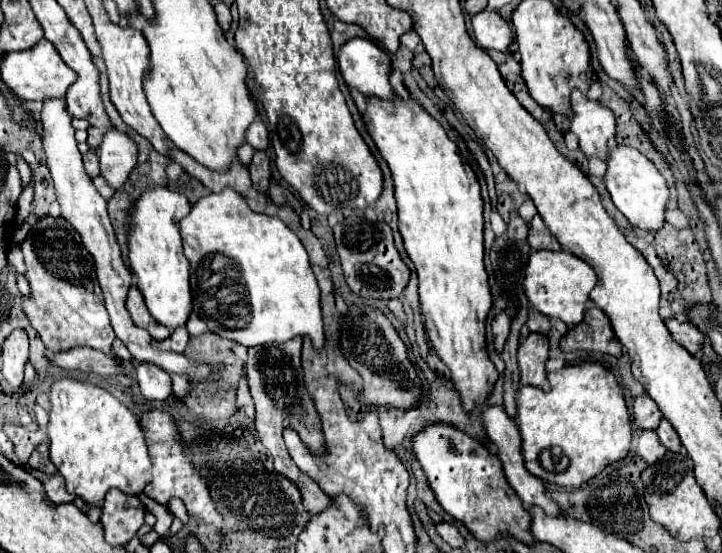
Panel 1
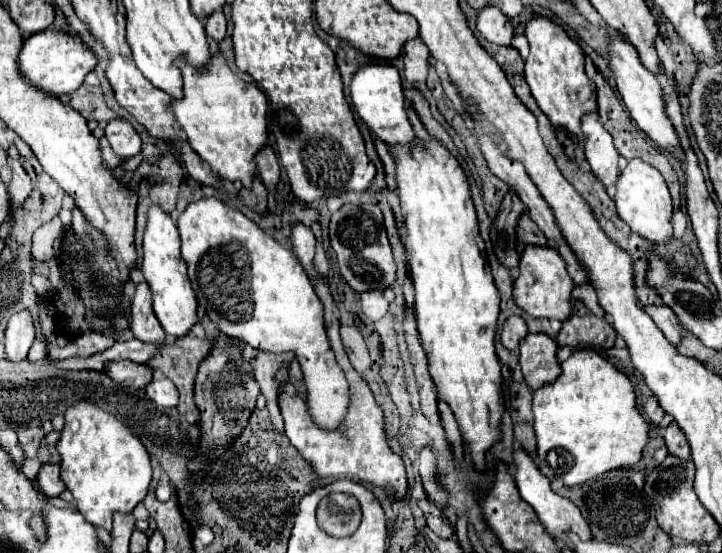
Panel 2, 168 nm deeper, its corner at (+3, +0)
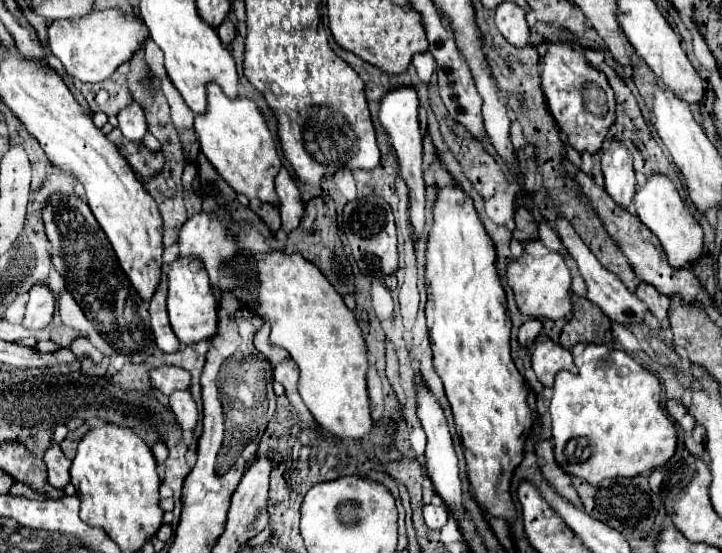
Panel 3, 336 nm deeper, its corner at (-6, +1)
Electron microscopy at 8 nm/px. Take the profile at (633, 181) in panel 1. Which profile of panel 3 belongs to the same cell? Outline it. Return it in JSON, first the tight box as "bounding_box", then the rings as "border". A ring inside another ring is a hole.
{"bounding_box":[633,175,703,269],"border":[[[653,175],[645,183],[645,187],[641,187],[635,193],[633,203],[637,207],[637,217],[661,241],[671,267],[689,269],[701,259],[701,255],[703,255],[703,229],[693,219],[693,215],[689,213],[689,209],[683,203],[679,191],[665,175]]]}

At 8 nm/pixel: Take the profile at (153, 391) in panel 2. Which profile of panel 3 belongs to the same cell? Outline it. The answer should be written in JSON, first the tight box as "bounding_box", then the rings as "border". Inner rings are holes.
{"bounding_box":[169,391,197,431],"border":[[[175,391],[173,395],[169,395],[169,405],[171,411],[175,413],[175,419],[181,427],[181,431],[193,431],[197,425],[197,405],[191,397],[189,391]]]}

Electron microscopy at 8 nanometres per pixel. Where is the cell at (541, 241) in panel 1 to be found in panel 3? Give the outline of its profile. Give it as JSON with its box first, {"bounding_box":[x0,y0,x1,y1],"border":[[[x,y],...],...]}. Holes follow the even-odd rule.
{"bounding_box":[513,207,539,243],"border":[[[519,207],[515,213],[515,229],[513,229],[513,237],[521,243],[527,243],[531,239],[539,239],[537,235],[537,221],[531,215],[531,211],[527,207]]]}

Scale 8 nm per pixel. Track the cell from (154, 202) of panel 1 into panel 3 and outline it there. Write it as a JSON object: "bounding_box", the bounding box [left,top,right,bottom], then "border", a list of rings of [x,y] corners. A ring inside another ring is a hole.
{"bounding_box":[167,257,219,345],"border":[[[179,257],[175,263],[171,263],[167,281],[169,281],[169,295],[167,295],[169,321],[179,341],[185,345],[193,345],[203,339],[211,339],[217,333],[219,319],[217,319],[217,301],[213,297],[203,263],[195,257]]]}

